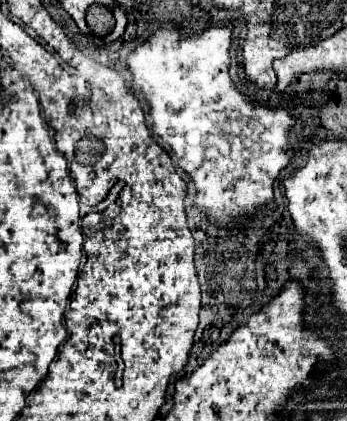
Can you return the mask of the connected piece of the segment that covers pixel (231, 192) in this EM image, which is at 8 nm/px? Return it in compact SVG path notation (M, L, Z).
M164 25L144 45L140 45L130 57L128 67L134 73L134 89L140 89L150 103L152 127L174 151L178 165L192 177L196 185L194 205L202 217L230 223L238 215L256 213L264 205L272 203L272 183L280 169L290 161L288 129L294 123L284 109L270 111L256 103L250 103L230 81L230 27L210 27L200 35L186 37L178 29Z

